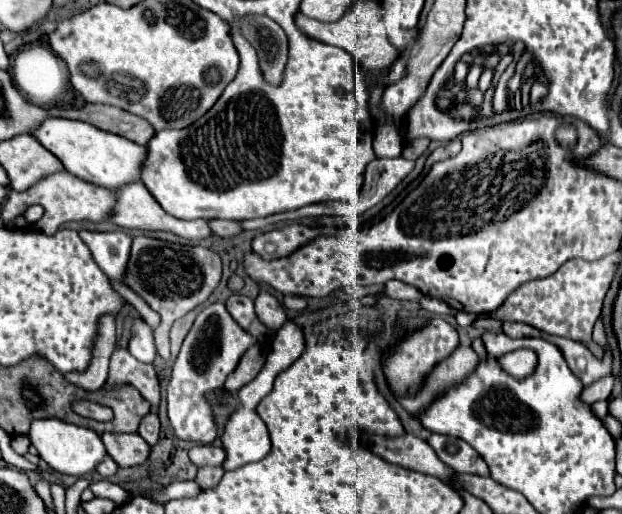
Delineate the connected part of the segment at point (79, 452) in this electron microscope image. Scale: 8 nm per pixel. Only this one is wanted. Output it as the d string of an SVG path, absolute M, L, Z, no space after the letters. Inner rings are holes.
M42 418L32 422L28 438L32 440L32 446L38 450L40 458L54 470L60 474L70 474L70 476L86 476L88 472L92 472L106 456L106 448L100 440L100 436L88 428L88 426L76 426L58 418Z

